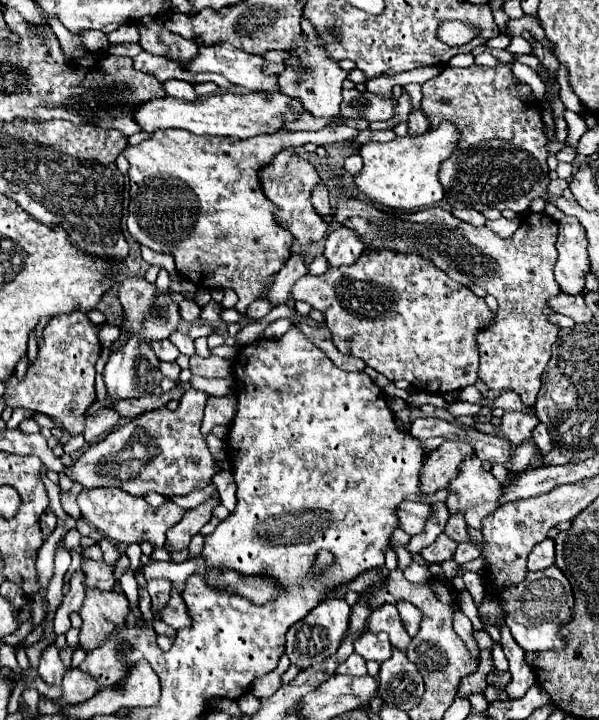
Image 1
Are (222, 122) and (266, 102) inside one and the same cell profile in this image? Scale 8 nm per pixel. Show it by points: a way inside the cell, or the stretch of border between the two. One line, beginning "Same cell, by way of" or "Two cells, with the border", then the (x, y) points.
Same cell, by way of (246, 114)

